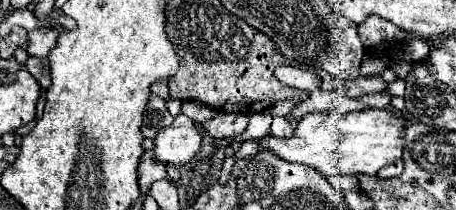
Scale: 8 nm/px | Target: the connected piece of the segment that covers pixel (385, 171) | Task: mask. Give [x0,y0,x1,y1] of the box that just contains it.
[378,159,404,179]

